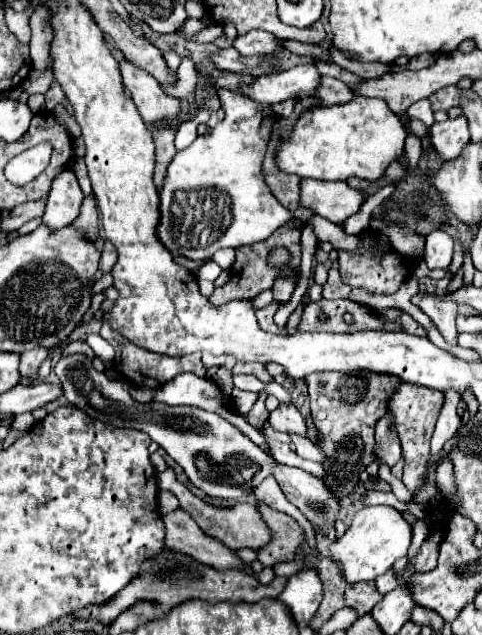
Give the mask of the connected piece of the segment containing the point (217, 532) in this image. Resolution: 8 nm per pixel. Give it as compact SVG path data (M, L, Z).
M167 468L165 472L159 474L159 488L163 490L169 490L177 496L179 500L179 506L189 512L189 516L199 524L199 528L207 534L207 536L213 536L217 540L221 540L223 544L227 544L231 550L241 550L241 548L251 548L251 550L261 550L263 546L267 546L271 542L271 532L267 530L267 524L263 522L257 506L253 504L237 504L233 508L215 508L207 502L203 502L201 498L193 496L177 478L175 478L175 472L171 468Z

